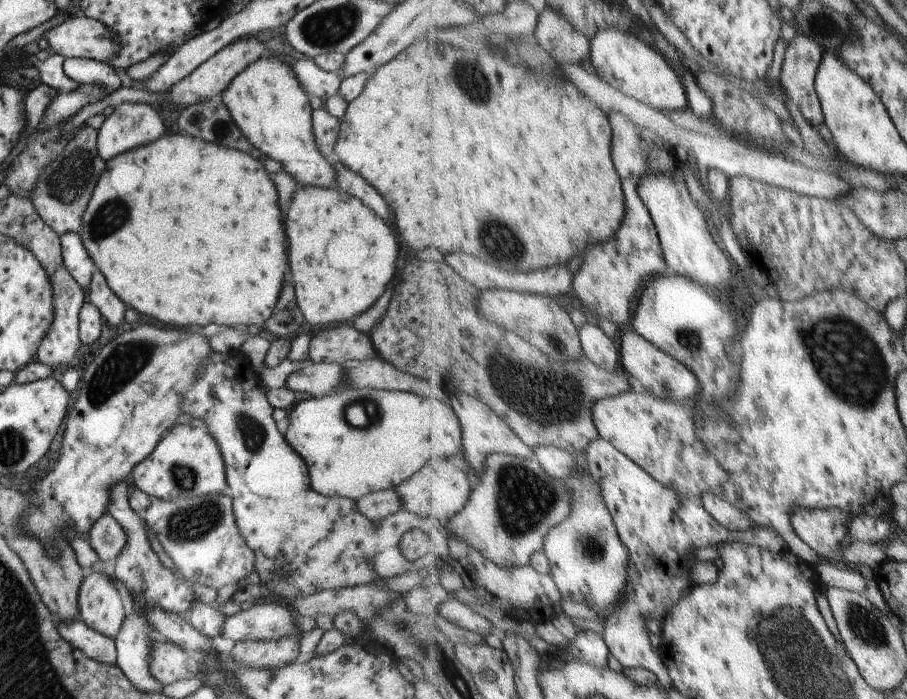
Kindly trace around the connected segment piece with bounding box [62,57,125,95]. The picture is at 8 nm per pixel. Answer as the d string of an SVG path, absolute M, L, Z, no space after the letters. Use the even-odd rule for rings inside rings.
M65 57L62 63L62 71L69 80L83 83L99 83L106 88L106 95L117 90L125 83L121 73L109 65L96 63L89 59L77 57Z

